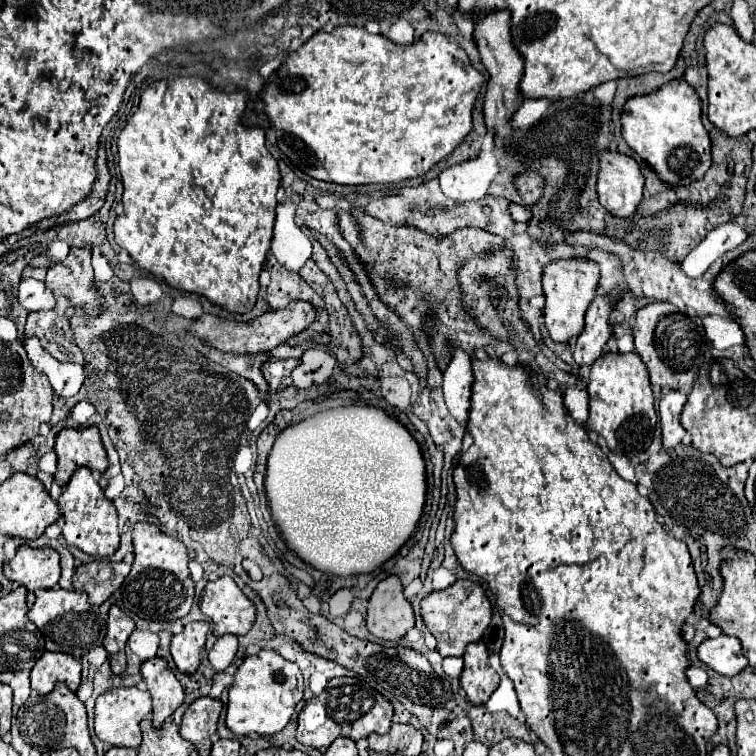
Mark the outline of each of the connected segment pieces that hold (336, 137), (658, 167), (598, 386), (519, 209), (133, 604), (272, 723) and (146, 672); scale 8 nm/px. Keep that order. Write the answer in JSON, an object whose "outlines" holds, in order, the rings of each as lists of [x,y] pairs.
{"outlines":[[[[335,27],[331,33],[317,31],[313,39],[309,39],[303,47],[297,51],[289,53],[287,59],[283,61],[279,75],[275,75],[273,83],[269,83],[263,89],[263,103],[265,103],[265,113],[269,115],[275,133],[277,133],[277,145],[291,159],[291,163],[301,169],[305,175],[321,181],[333,181],[339,185],[369,185],[369,183],[397,183],[405,181],[411,177],[423,177],[433,165],[443,161],[447,155],[451,155],[471,133],[473,129],[473,107],[477,101],[477,95],[485,83],[485,77],[469,63],[467,53],[451,41],[443,33],[433,33],[427,31],[419,41],[413,45],[397,45],[385,35],[371,35],[365,27]]],[[[675,79],[651,95],[631,97],[621,115],[627,145],[671,187],[701,181],[709,171],[711,139],[701,121],[701,99],[685,79]]],[[[605,353],[591,365],[589,393],[589,421],[587,429],[597,431],[613,453],[635,457],[645,451],[653,439],[657,425],[657,411],[653,403],[649,369],[637,353]]],[[[517,203],[509,205],[509,213],[511,213],[511,217],[515,221],[529,221],[531,219],[531,211],[527,207],[523,207],[523,205],[517,205]]],[[[137,523],[133,527],[133,547],[135,561],[131,573],[121,585],[123,607],[133,611],[137,617],[151,621],[173,621],[185,617],[195,597],[195,585],[187,569],[189,555],[185,545],[179,539],[163,533],[157,525]]],[[[263,649],[257,655],[245,657],[235,673],[229,689],[227,727],[235,735],[275,735],[291,719],[297,703],[303,699],[303,675],[297,663],[283,659],[277,651]]],[[[153,657],[141,665],[143,681],[147,683],[147,691],[153,697],[153,727],[161,729],[163,721],[171,717],[171,713],[183,703],[185,691],[169,669],[167,661],[161,657]]]]}

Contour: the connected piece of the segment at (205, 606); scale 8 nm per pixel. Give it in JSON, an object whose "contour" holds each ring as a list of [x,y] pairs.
{"contour":[[[227,575],[205,585],[199,607],[213,621],[217,637],[225,633],[245,635],[255,621],[253,601]]]}

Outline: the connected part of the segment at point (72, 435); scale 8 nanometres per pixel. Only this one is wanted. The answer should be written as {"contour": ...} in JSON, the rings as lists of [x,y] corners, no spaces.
{"contour":[[[97,427],[61,429],[55,437],[55,453],[57,471],[53,479],[59,485],[67,485],[73,471],[79,467],[89,467],[91,471],[103,473],[109,465]]]}

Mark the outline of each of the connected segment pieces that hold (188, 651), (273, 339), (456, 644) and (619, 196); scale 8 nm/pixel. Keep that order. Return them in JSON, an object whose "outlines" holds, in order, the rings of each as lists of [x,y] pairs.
{"outlines":[[[[205,621],[187,623],[181,633],[171,639],[171,657],[181,673],[195,673],[201,663],[201,651],[205,647],[205,635],[209,625]]],[[[293,301],[293,305],[287,305],[285,309],[275,309],[275,311],[265,311],[263,315],[255,317],[253,321],[231,321],[215,315],[201,315],[193,323],[193,333],[201,337],[207,345],[221,349],[221,351],[233,351],[233,353],[261,353],[261,351],[271,351],[277,345],[285,343],[289,337],[301,333],[307,329],[317,317],[315,307],[309,301]]],[[[471,579],[455,581],[451,587],[443,591],[433,591],[421,601],[421,617],[431,635],[437,639],[437,651],[441,657],[461,657],[469,643],[481,639],[485,629],[491,623],[491,603],[481,585]]],[[[605,151],[601,153],[597,193],[599,203],[615,217],[631,217],[643,199],[645,177],[635,159]]]]}

